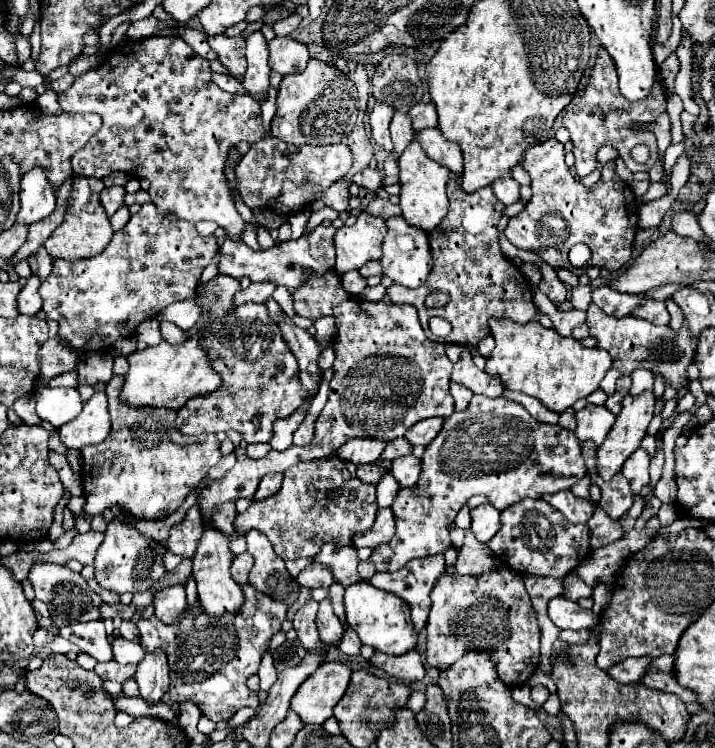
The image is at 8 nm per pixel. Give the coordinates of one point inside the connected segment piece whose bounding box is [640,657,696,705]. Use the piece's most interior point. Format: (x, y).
(660, 675)

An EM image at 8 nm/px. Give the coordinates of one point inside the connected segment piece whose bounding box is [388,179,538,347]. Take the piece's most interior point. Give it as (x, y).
(483, 284)

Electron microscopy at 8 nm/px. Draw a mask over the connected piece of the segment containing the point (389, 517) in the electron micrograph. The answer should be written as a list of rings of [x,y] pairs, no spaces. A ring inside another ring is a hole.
[[[390,507],[388,509],[378,509],[372,529],[368,533],[356,533],[356,537],[352,537],[350,543],[354,543],[356,549],[360,549],[360,547],[376,547],[376,545],[382,545],[382,543],[390,541],[394,531],[396,531],[396,525],[394,525],[392,509]]]

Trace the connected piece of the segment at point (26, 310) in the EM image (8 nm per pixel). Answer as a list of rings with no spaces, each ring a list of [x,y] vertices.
[[[30,277],[26,287],[20,291],[18,295],[18,301],[16,301],[16,307],[18,307],[18,313],[20,315],[36,315],[40,313],[42,309],[42,299],[40,299],[40,293],[38,293],[38,287],[40,287],[40,279],[38,277]]]

